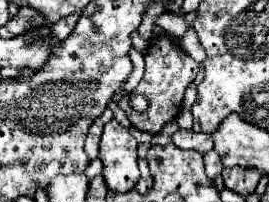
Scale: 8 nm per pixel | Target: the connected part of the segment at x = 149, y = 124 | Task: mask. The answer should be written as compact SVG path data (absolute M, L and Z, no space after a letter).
M168 35L162 37L154 37L152 39L152 51L148 51L148 55L144 55L146 59L146 73L144 79L138 83L138 87L132 91L132 95L142 95L148 99L148 109L146 111L134 111L130 105L132 95L124 95L118 105L126 111L132 127L140 129L140 131L148 131L148 133L158 133L168 121L176 119L180 107L182 107L182 99L184 99L184 91L186 87L196 79L200 65L186 55L178 43L174 43Z

